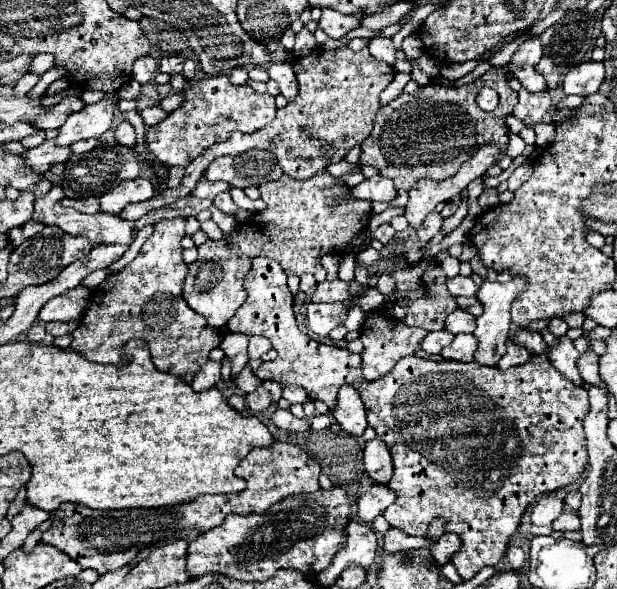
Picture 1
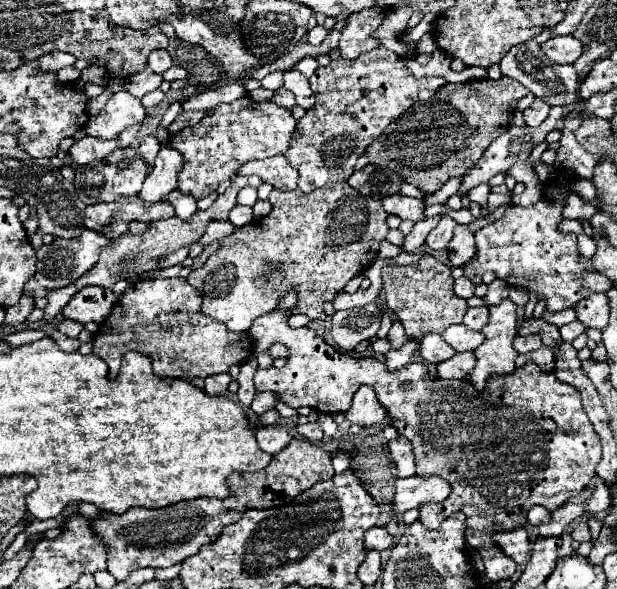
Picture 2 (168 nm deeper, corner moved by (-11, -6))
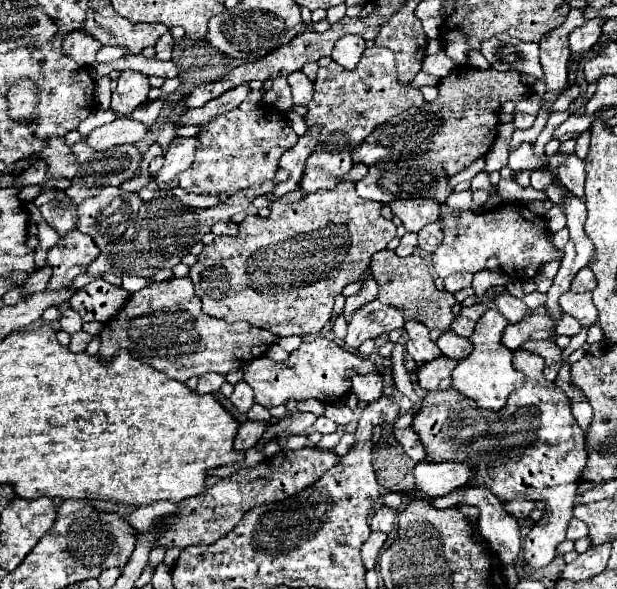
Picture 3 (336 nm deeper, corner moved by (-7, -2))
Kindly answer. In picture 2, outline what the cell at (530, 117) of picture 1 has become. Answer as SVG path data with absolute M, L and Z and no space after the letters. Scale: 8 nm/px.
M536 99L528 109L524 109L524 121L528 127L538 127L546 117L548 117L550 105L544 103L542 99Z

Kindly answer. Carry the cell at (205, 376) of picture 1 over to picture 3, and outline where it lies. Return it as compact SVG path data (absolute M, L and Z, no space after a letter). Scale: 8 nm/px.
M206 373L204 377L198 379L198 387L196 387L196 393L200 395L206 395L206 393L216 393L222 383L226 383L226 377L220 375L220 373Z

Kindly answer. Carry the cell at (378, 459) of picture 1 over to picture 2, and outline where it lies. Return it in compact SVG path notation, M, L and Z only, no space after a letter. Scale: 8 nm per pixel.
M396 437L388 443L388 447L390 447L390 457L398 469L398 477L412 477L416 473L412 445L408 445L404 437Z

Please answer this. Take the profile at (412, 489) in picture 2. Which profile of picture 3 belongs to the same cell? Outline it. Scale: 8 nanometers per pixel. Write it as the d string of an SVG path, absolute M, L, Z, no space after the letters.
M418 463L414 469L416 485L428 497L444 497L446 493L464 487L472 477L474 469L466 463Z

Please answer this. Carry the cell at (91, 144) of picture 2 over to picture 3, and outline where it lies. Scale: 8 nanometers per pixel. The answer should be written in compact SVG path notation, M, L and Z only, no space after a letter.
M122 117L114 123L102 125L98 129L94 129L88 135L88 143L90 147L94 147L96 151L106 151L114 145L122 145L122 143L138 143L140 139L144 139L144 135L150 131L150 125L134 121L130 117Z

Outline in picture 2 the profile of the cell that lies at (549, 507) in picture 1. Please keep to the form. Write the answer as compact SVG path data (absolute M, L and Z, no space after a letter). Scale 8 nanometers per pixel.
M540 505L532 507L532 509L528 511L526 519L528 519L530 525L536 525L536 527L538 527L538 525L550 525L550 523L552 523L552 515L550 515L550 511L544 509L544 507L540 507Z

